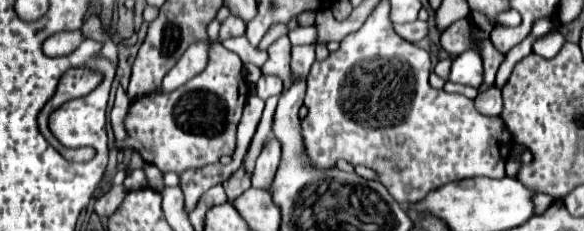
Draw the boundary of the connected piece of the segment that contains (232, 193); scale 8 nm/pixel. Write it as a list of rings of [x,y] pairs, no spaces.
[[[241,167],[233,177],[229,177],[229,179],[223,183],[223,187],[225,187],[225,193],[227,193],[227,201],[233,203],[245,189],[251,187],[251,181],[245,177],[245,171],[243,171],[243,167]]]

